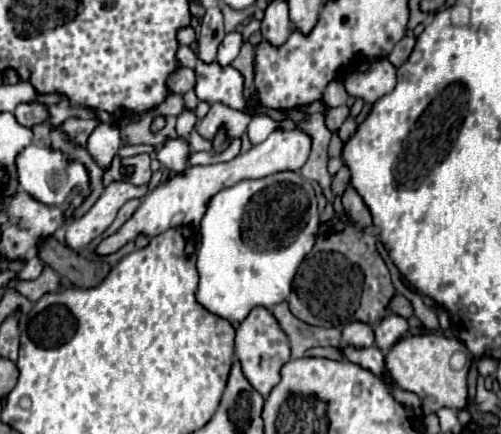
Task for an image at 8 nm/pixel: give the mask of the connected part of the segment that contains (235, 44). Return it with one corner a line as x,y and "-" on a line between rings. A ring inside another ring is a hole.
231,31
225,35
225,39
221,41
219,45
219,53
217,53
217,63
221,65
229,65
237,55
239,55
239,49
243,45
243,37
239,31

